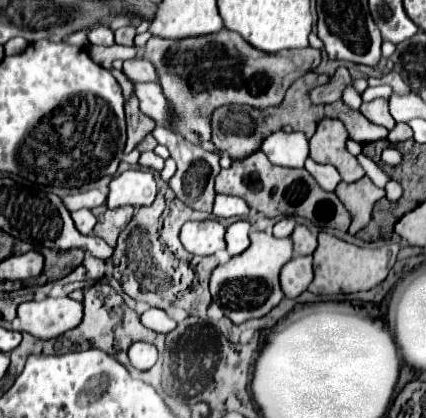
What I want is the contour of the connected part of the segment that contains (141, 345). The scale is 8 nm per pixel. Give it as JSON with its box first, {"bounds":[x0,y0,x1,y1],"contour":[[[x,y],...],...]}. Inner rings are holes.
{"bounds":[128,341,160,371],"contour":[[[138,341],[138,343],[132,343],[132,347],[128,349],[128,357],[130,357],[132,367],[136,367],[140,371],[146,371],[146,369],[150,369],[158,361],[160,353],[158,353],[156,345]]]}

